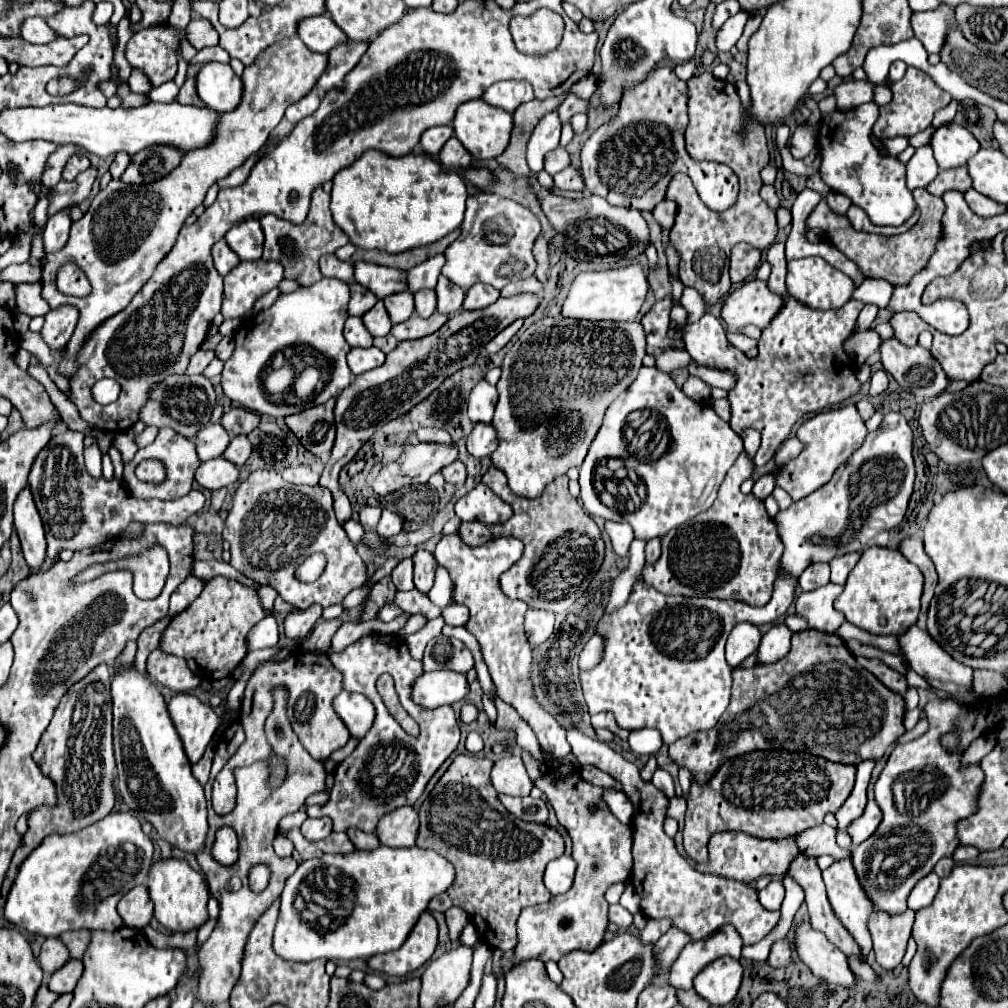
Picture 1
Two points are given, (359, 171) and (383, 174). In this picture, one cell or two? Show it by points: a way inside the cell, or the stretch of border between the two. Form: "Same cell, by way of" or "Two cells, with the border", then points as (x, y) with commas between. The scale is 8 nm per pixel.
Same cell, by way of (370, 180)

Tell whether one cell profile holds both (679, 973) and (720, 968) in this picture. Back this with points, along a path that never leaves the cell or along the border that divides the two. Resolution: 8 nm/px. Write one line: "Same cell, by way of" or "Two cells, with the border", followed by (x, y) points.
Two cells, with the border (694, 988), (695, 977), (715, 959), (729, 956), (733, 957), (733, 959), (741, 960)

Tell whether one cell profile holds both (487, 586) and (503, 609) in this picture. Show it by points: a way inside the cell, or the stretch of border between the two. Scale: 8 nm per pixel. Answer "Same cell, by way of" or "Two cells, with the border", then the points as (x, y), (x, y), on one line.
Same cell, by way of (498, 596)

